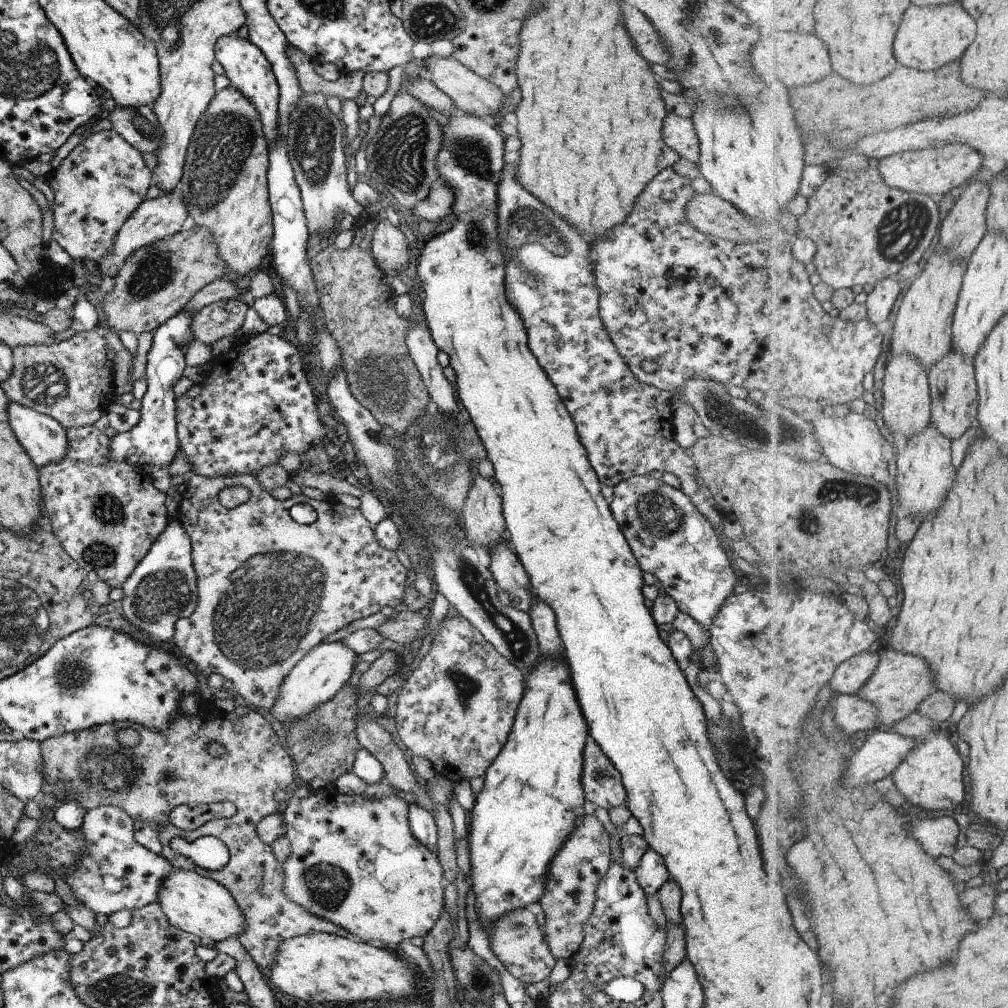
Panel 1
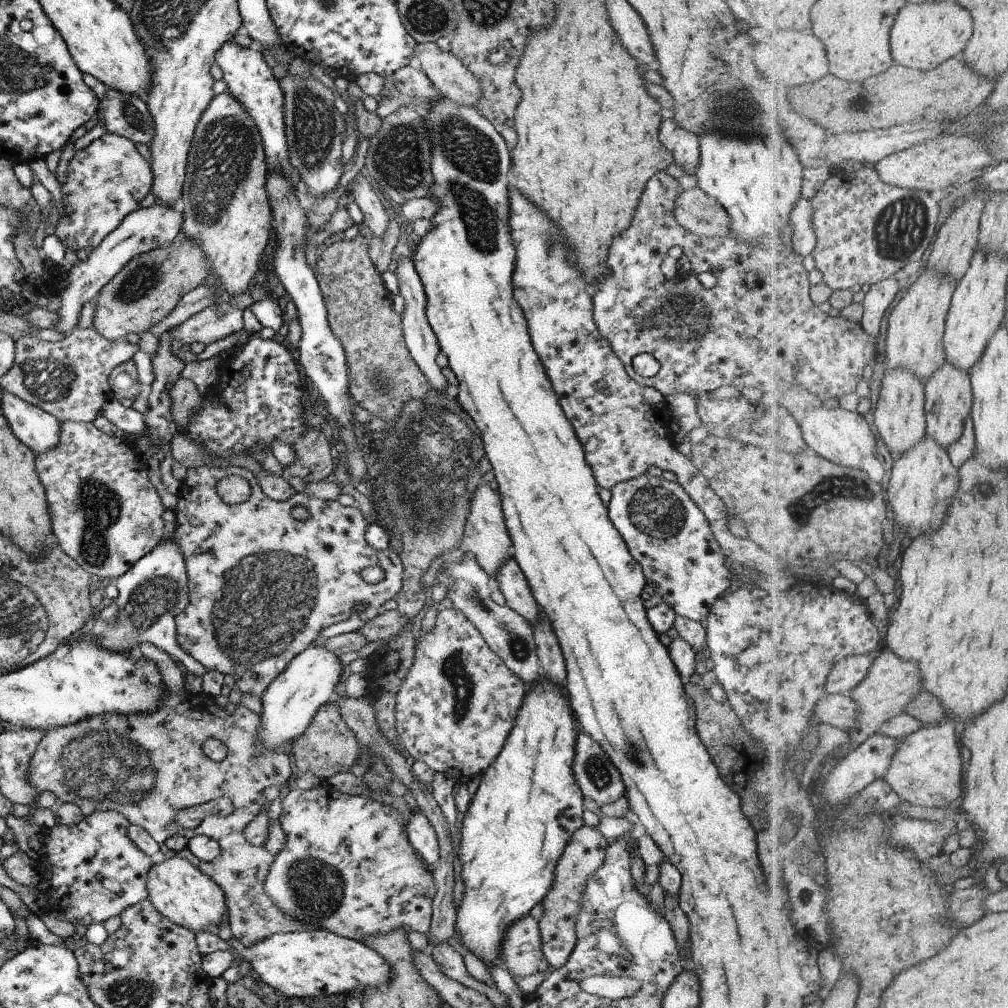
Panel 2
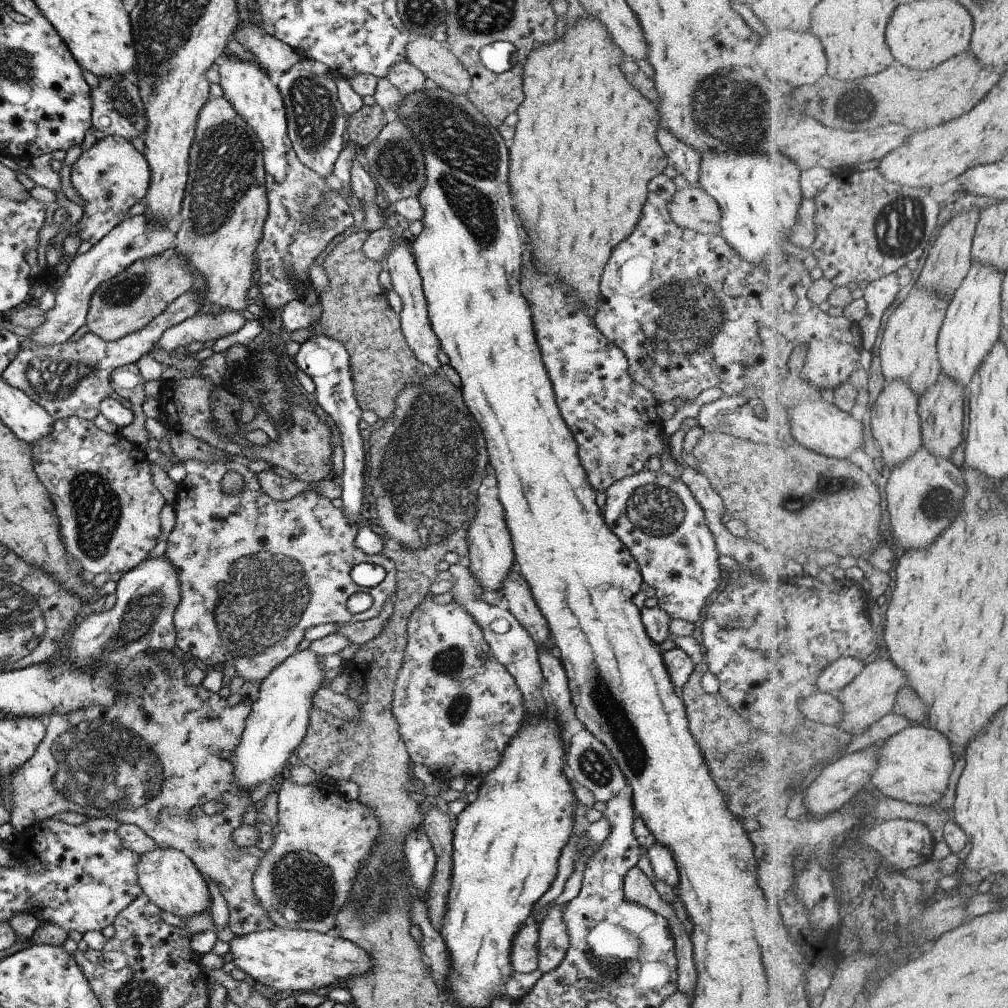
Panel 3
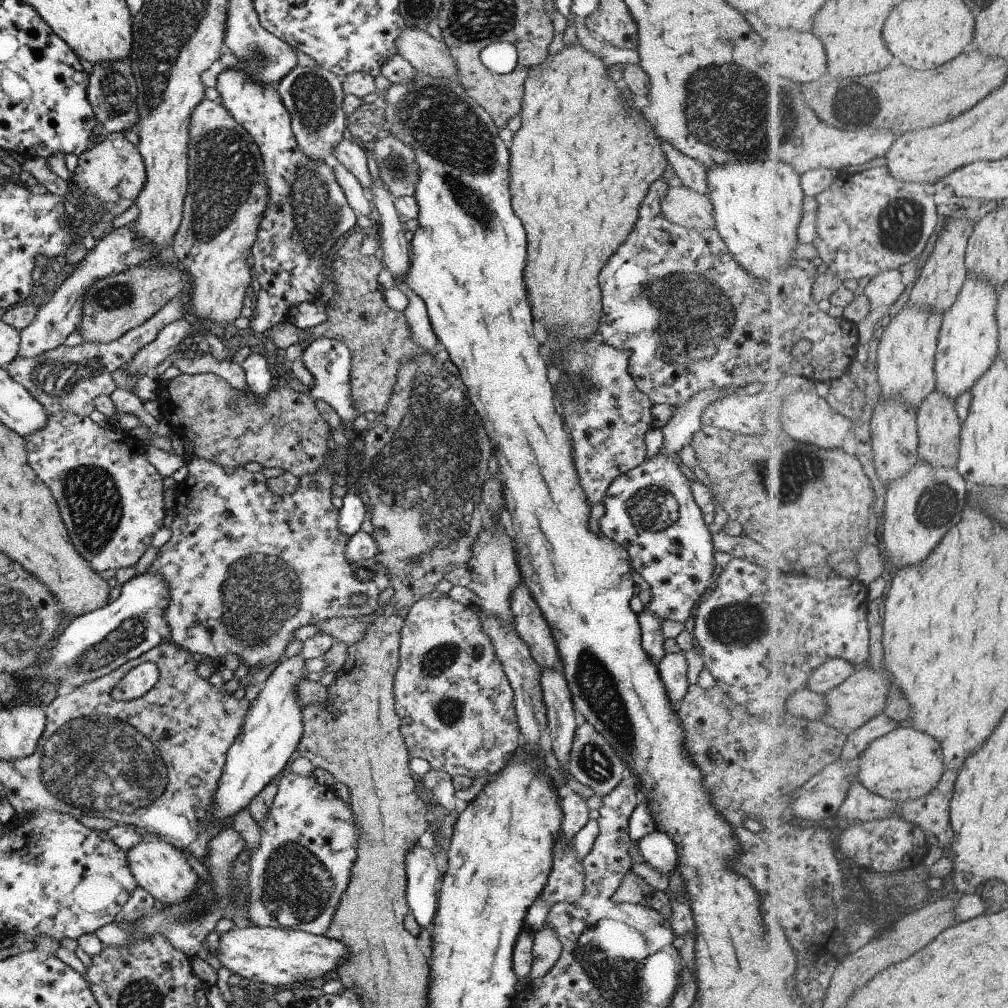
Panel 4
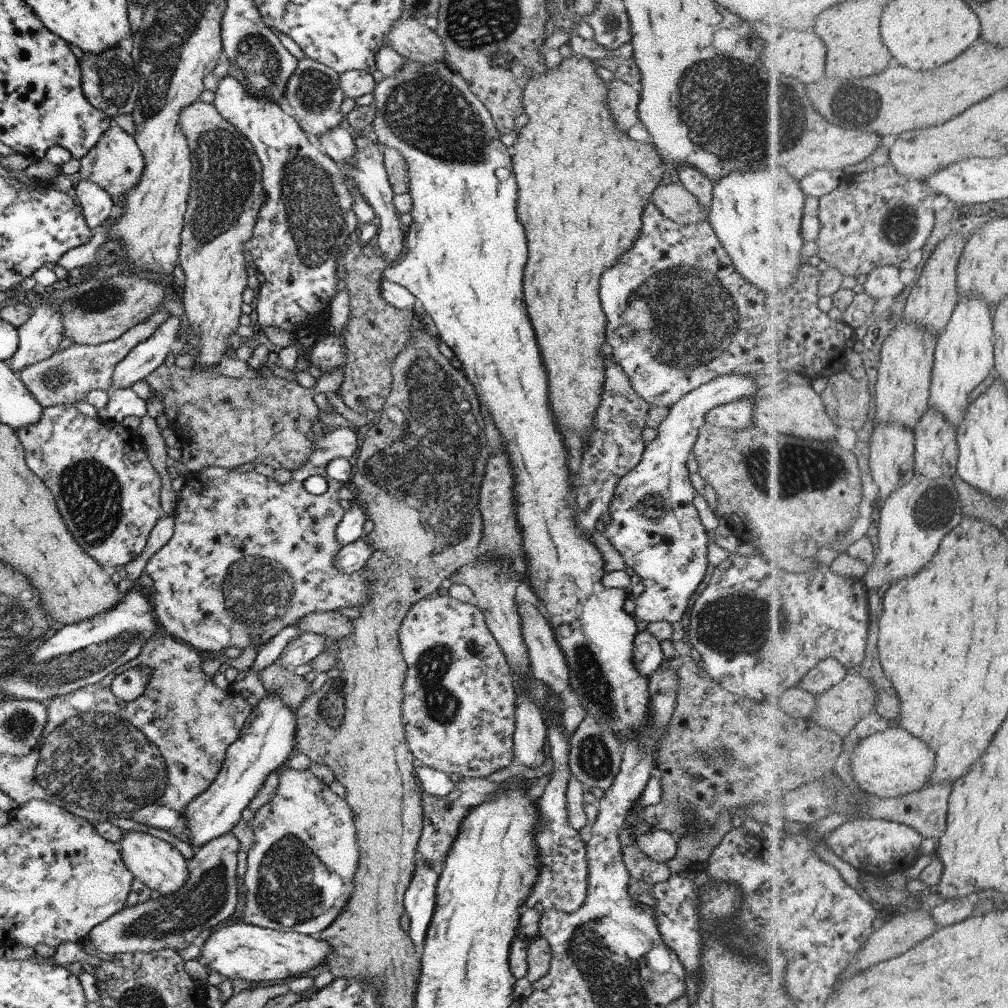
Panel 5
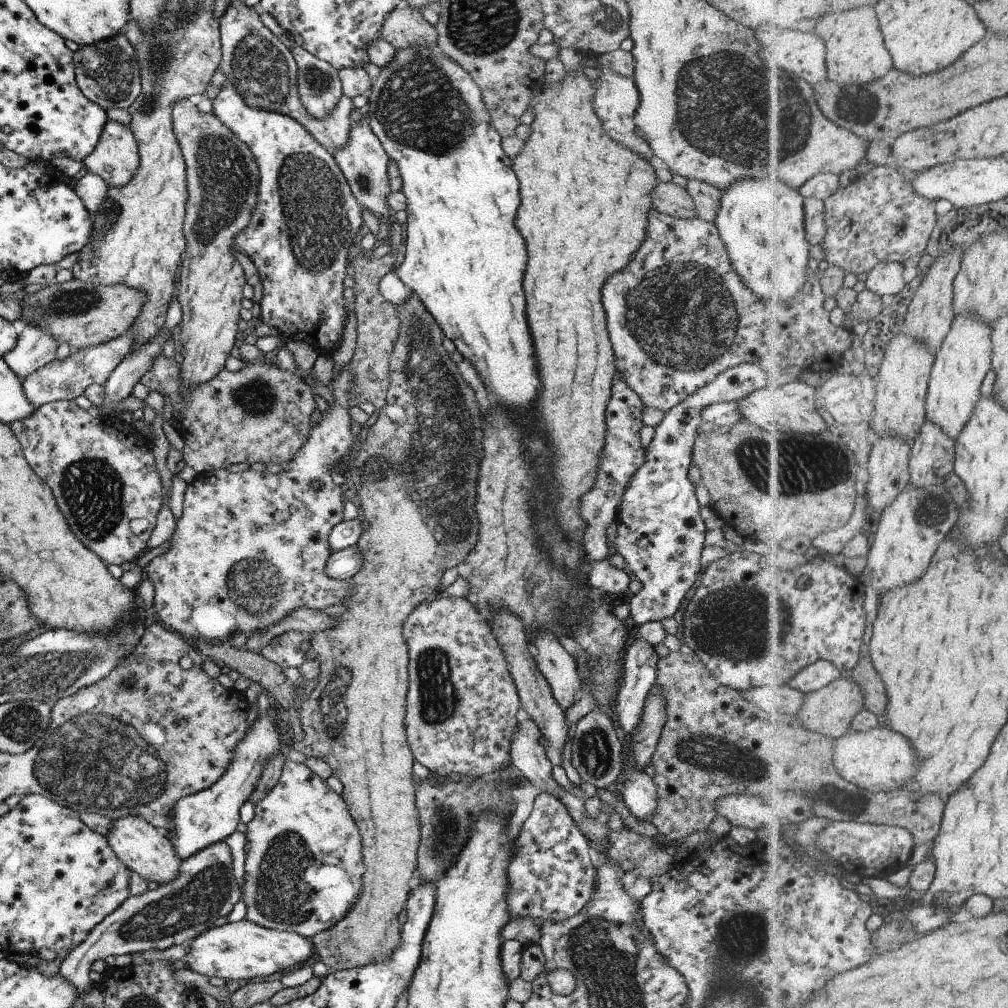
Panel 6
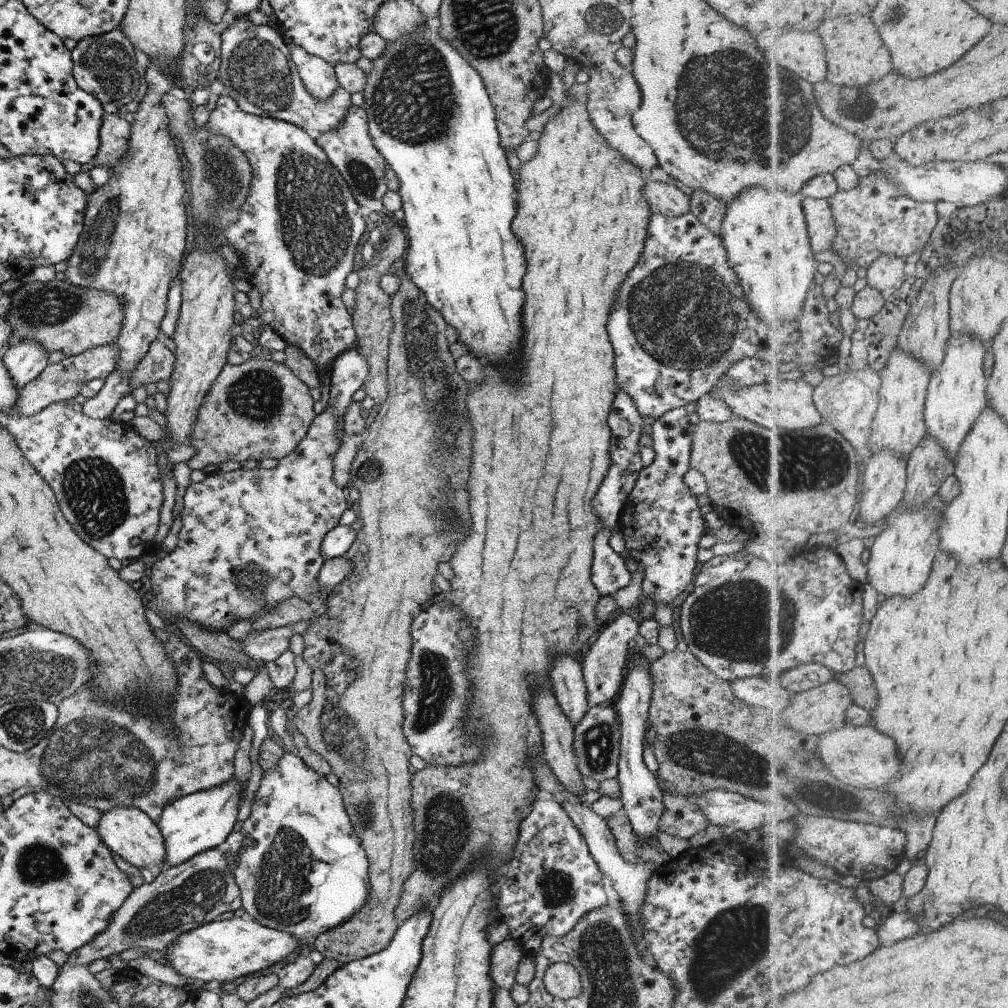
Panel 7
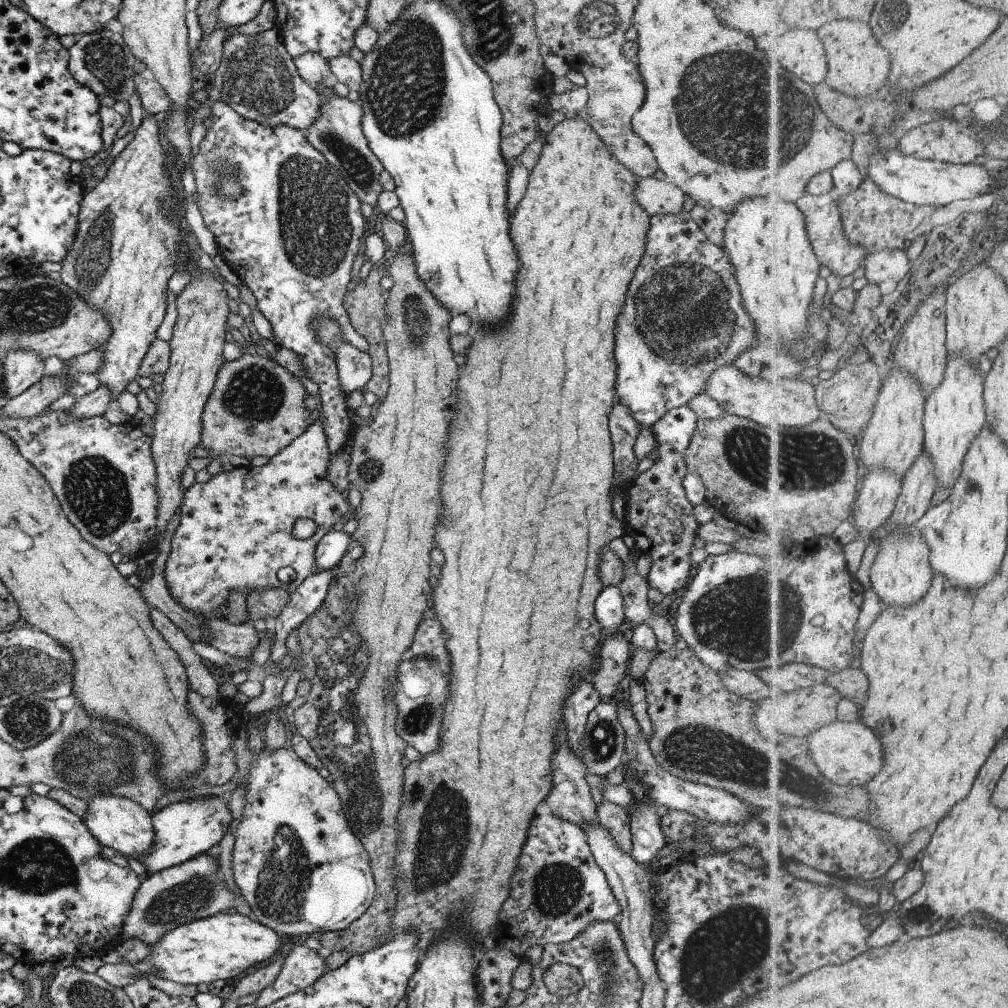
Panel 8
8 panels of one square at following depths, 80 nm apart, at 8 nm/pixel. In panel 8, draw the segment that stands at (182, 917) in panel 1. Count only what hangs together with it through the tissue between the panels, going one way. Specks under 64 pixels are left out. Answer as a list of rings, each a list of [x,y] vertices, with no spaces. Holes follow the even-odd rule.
[[[97,792],[93,797],[87,798],[86,805],[84,818],[81,820],[101,846],[112,848],[120,855],[136,860],[153,846],[152,817],[136,802],[125,797],[117,797],[116,794]]]

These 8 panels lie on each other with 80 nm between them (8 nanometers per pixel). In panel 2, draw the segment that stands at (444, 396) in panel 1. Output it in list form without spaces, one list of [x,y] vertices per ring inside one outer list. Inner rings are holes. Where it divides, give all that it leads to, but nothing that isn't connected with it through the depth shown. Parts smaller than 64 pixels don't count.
[[[402,258],[401,262],[397,264],[397,268],[393,273],[399,284],[399,295],[404,300],[404,311],[400,315],[401,319],[401,334],[407,349],[407,352],[410,354],[410,357],[413,359],[413,362],[417,365],[418,371],[423,374],[428,382],[430,388],[441,395],[445,393],[445,387],[447,382],[441,374],[439,366],[435,363],[435,356],[439,354],[440,350],[427,322],[425,316],[425,303],[426,296],[424,294],[424,288],[422,287],[422,282],[414,269],[414,264],[411,258]]]

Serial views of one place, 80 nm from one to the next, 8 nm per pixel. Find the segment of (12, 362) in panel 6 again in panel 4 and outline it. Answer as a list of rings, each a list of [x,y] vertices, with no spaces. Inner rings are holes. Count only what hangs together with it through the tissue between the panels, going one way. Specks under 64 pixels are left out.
[[[131,225],[111,229],[86,252],[84,258],[76,264],[75,269],[54,290],[50,300],[37,309],[31,324],[19,331],[17,355],[31,358],[62,345],[65,338],[78,328],[82,319],[82,300],[86,289],[103,277],[120,273],[139,263],[145,264],[157,254],[158,250],[154,244],[146,243],[138,237]]]

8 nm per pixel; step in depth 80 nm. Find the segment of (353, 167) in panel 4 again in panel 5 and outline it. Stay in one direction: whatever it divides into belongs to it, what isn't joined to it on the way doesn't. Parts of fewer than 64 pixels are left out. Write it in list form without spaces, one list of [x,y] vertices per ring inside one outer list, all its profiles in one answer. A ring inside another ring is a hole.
[[[339,124],[330,133],[318,137],[315,143],[325,150],[325,154],[341,169],[349,163],[356,151],[354,136],[345,124]]]

